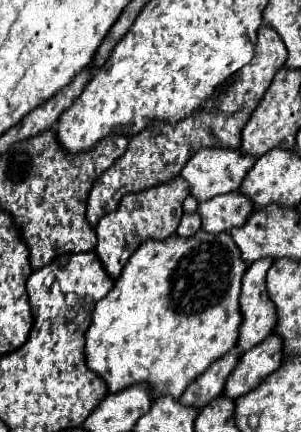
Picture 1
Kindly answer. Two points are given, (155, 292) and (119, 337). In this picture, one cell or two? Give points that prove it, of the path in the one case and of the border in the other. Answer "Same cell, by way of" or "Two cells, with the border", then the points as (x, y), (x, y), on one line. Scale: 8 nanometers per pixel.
Same cell, by way of (136, 317)

